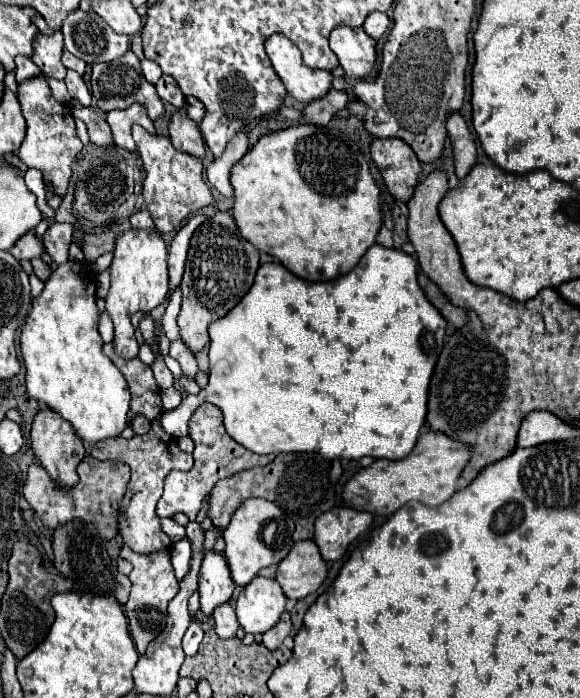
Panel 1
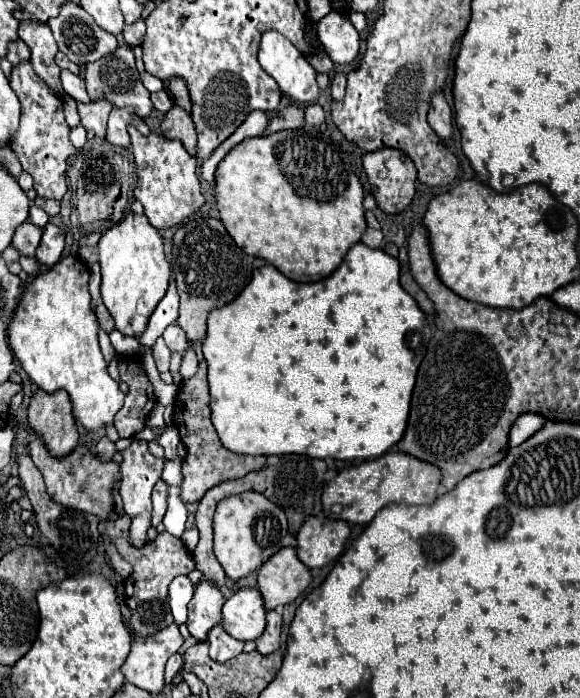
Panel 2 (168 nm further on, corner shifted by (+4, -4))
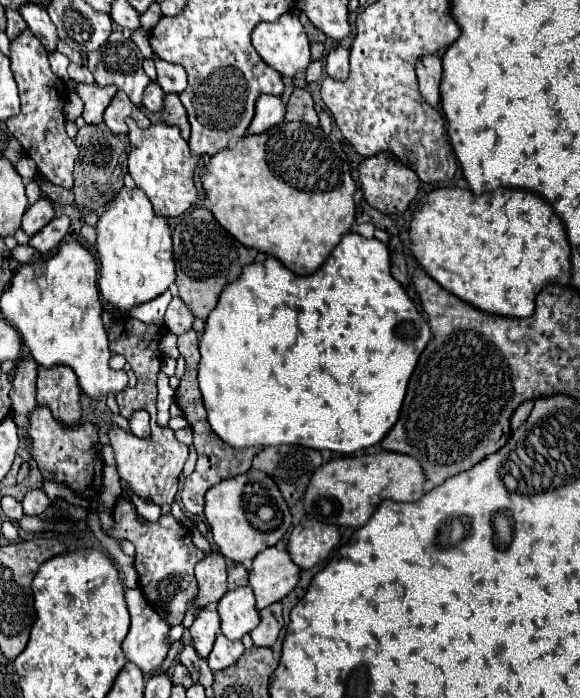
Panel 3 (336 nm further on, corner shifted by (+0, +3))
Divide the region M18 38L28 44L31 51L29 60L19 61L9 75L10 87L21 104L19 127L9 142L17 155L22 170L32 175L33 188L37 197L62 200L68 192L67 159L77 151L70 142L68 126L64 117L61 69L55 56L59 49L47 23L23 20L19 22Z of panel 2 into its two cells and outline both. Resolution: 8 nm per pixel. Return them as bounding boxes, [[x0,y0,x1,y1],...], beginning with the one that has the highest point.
[[18,21,65,97],[9,60,77,200]]

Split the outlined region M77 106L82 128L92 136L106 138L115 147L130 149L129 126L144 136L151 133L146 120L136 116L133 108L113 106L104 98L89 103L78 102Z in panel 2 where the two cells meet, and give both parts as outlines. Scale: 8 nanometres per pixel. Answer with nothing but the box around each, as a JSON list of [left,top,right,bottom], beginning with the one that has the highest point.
[[78,98,113,138],[106,106,151,149]]

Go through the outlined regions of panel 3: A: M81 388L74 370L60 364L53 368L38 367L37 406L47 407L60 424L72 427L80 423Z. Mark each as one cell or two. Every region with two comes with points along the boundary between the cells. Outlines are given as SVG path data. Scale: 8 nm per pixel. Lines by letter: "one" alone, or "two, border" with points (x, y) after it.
A: one

